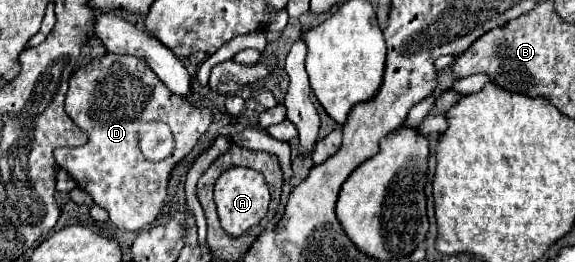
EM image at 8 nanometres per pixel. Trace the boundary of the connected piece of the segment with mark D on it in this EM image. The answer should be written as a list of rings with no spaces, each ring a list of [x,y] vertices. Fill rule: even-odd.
[[[111,53],[93,59],[89,65],[71,75],[65,111],[71,121],[89,135],[89,141],[77,149],[55,149],[57,165],[91,195],[95,205],[109,213],[109,221],[115,227],[135,233],[157,219],[167,197],[171,169],[193,149],[213,121],[211,109],[197,107],[187,97],[171,93],[143,59]],[[153,115],[173,127],[171,133],[175,139],[173,153],[155,163],[143,157],[137,141],[139,125]]]

